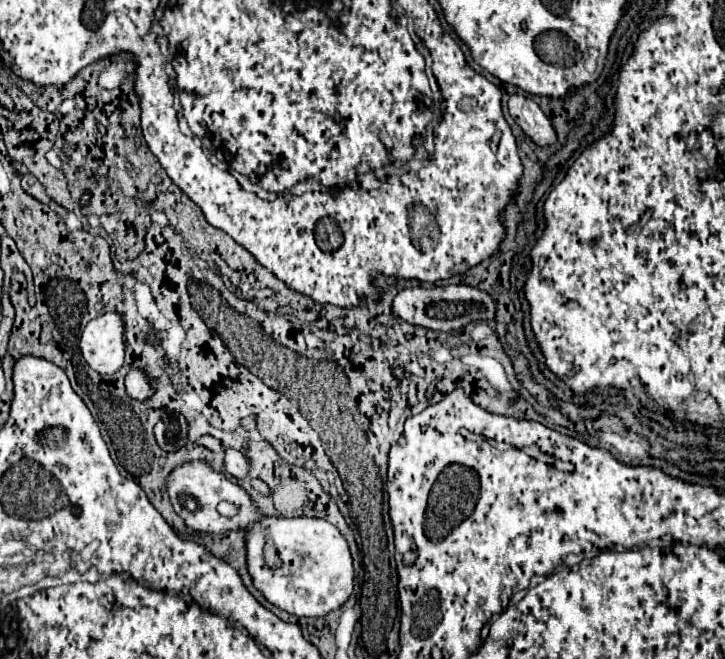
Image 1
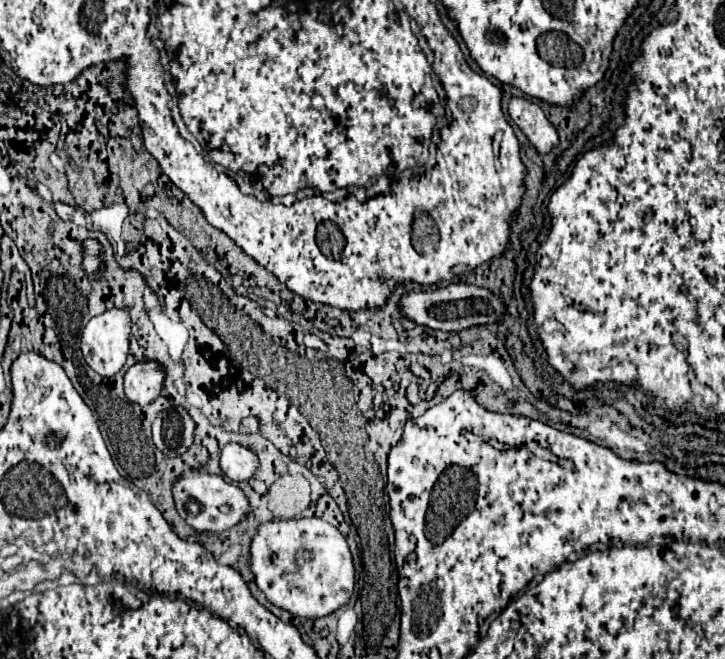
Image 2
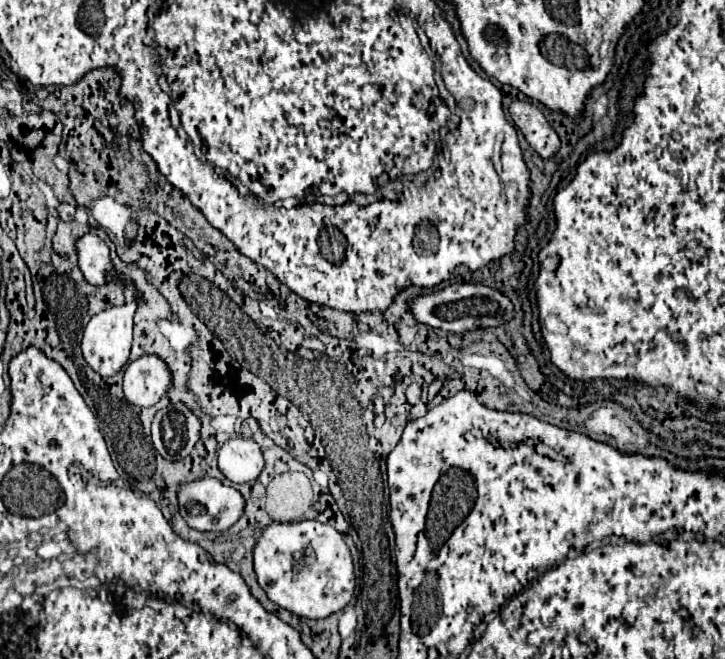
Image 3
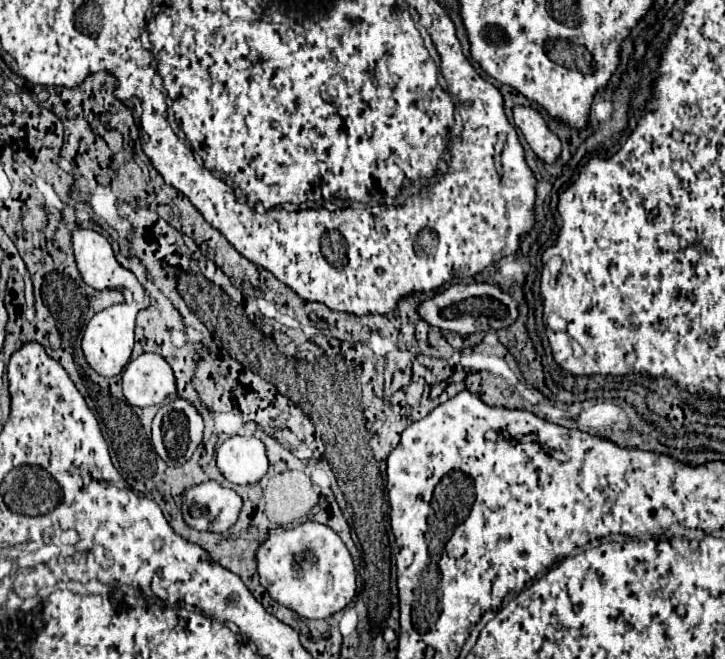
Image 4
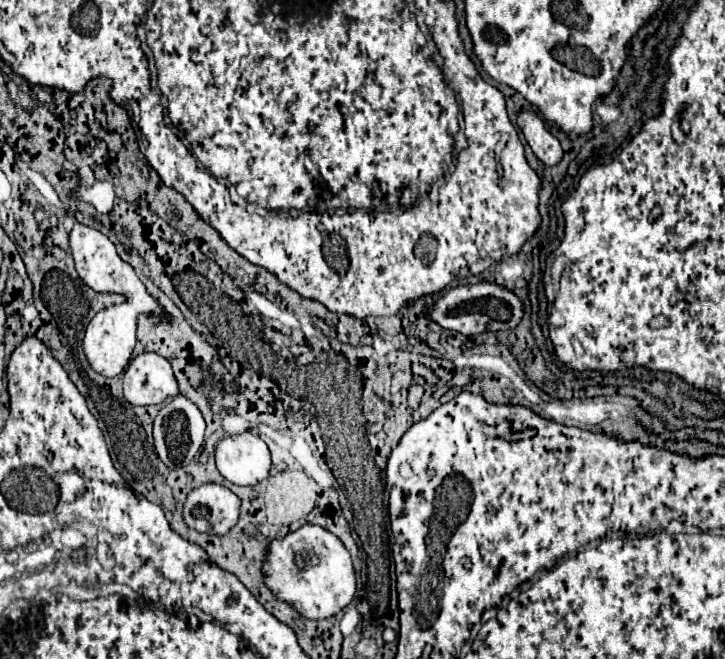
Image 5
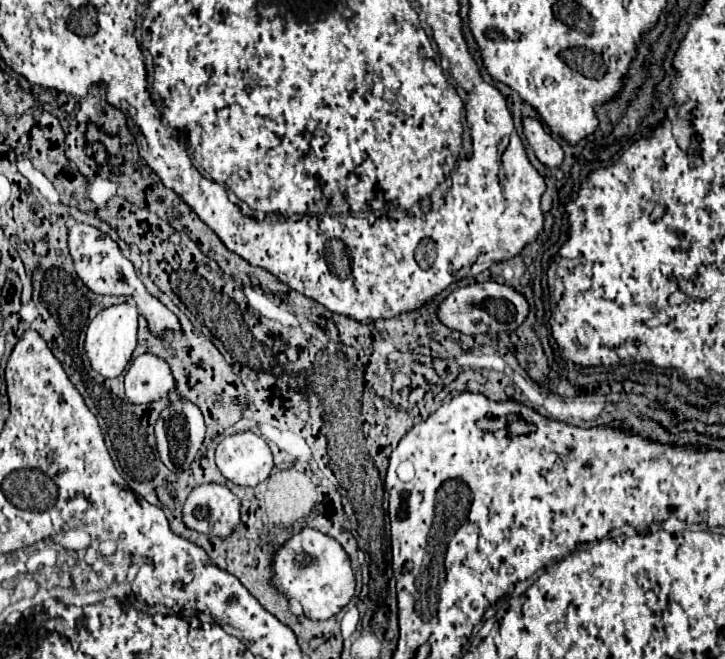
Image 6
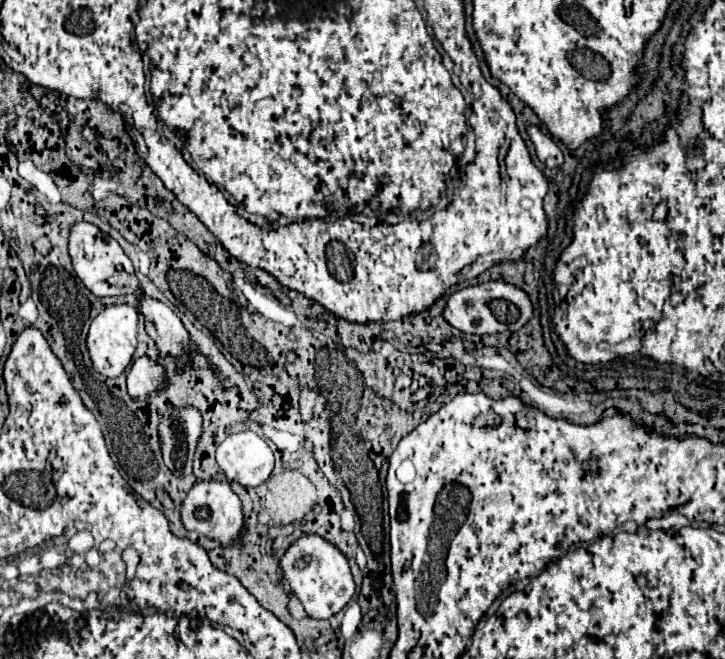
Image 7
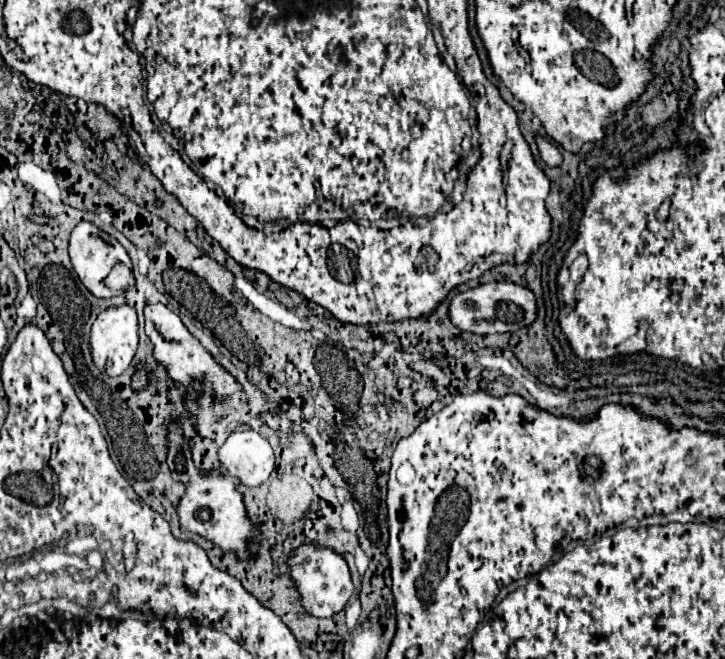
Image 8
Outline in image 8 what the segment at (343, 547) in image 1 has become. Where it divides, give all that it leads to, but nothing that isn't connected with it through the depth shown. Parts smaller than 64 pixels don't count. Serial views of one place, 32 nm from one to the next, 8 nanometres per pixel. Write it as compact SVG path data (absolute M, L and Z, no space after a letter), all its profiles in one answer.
M312 542L310 546L302 546L302 548L304 550L292 552L292 558L288 560L288 564L292 570L292 578L296 582L296 588L300 590L300 596L304 600L304 608L312 616L322 616L322 618L340 612L346 606L350 594L354 592L348 564L336 552L316 546L316 542Z

